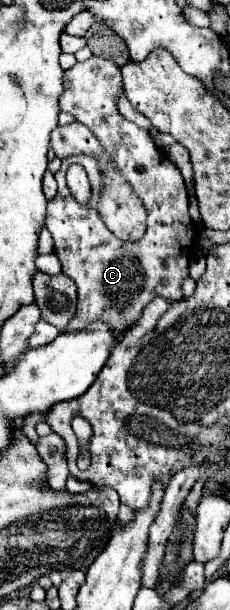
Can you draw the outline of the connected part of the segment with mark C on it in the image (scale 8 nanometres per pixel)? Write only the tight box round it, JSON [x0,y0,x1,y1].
[46,56,196,338]

